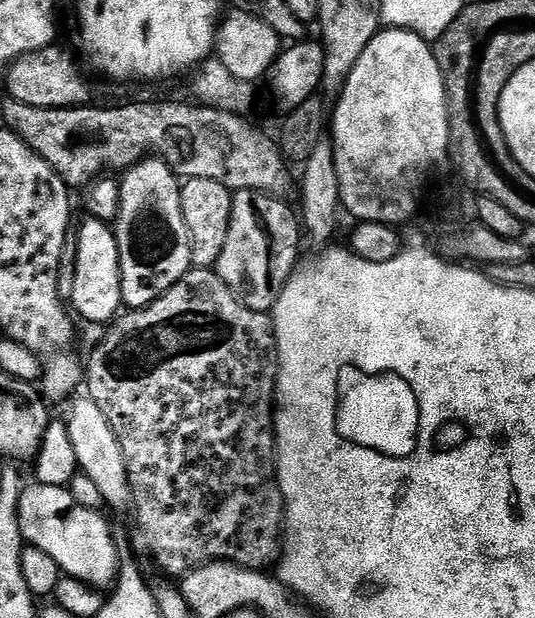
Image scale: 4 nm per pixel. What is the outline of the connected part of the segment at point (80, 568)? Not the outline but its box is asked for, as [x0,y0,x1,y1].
[19,482,120,589]

